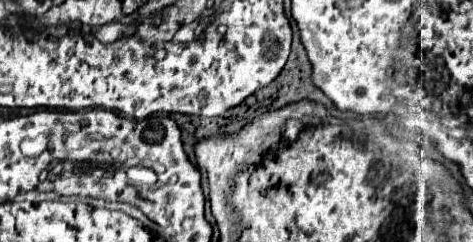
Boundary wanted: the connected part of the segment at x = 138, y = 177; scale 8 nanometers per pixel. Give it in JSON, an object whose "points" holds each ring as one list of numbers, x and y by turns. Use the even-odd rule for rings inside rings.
{"points":[[131,167,126,169,127,177,139,186,153,186,157,180,157,174,150,168]]}

